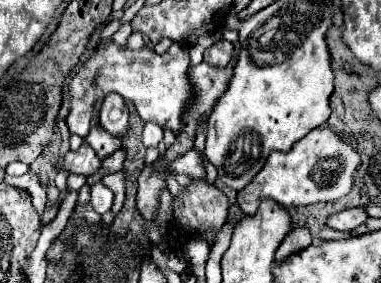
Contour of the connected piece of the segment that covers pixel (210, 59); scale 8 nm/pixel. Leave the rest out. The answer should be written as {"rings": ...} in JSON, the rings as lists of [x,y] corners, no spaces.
{"rings":[[[219,40],[211,48],[205,50],[205,62],[211,66],[227,68],[231,60],[233,60],[233,44],[227,40]]]}

